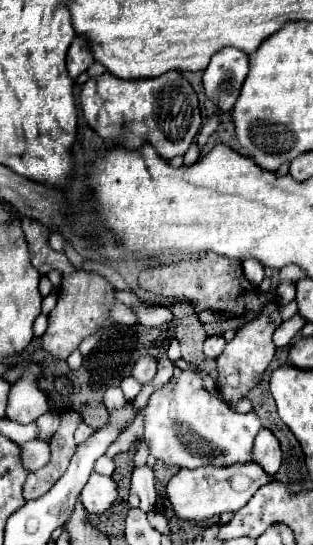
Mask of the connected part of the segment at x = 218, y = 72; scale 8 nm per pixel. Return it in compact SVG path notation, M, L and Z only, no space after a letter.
M223 48L217 54L213 54L207 70L203 72L205 94L223 112L223 120L231 120L231 112L235 108L247 72L247 54L241 54L241 50L233 48Z

